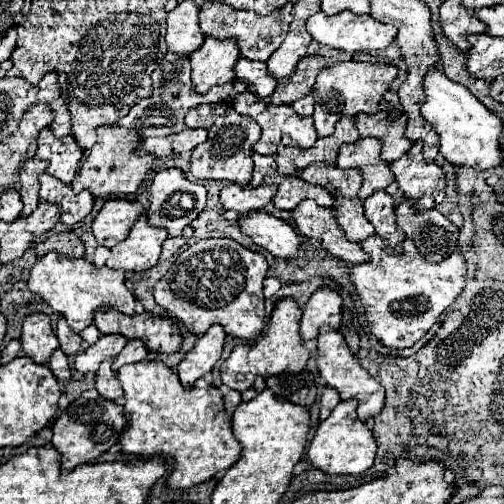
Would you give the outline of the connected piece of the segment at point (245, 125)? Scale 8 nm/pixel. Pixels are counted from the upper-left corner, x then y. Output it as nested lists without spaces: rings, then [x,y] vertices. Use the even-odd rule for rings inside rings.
[[[231,102],[219,104],[201,104],[187,112],[185,126],[189,128],[205,128],[209,138],[205,144],[197,146],[191,156],[191,174],[195,178],[213,178],[213,180],[227,180],[233,184],[249,184],[253,174],[253,144],[259,140],[259,126],[249,116],[241,116],[235,112]]]

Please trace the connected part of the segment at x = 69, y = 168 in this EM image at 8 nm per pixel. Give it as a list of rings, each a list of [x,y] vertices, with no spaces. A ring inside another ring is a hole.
[[[49,128],[39,132],[37,158],[49,162],[47,174],[57,176],[65,184],[71,184],[71,180],[79,168],[81,156],[83,156],[83,148],[77,144],[75,136],[55,138]]]

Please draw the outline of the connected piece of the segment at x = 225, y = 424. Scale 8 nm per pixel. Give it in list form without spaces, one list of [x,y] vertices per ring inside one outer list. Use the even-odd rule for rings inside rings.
[[[143,360],[119,370],[125,388],[127,426],[119,444],[125,454],[155,456],[165,454],[175,460],[175,470],[167,480],[169,488],[189,488],[231,468],[241,458],[241,444],[233,436],[231,418],[223,408],[223,396],[207,380],[197,380],[185,388],[179,376],[163,362]],[[209,392],[209,394],[207,394]]]

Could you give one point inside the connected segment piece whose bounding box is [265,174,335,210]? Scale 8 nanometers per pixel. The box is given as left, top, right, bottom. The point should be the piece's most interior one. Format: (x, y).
(290, 191)

